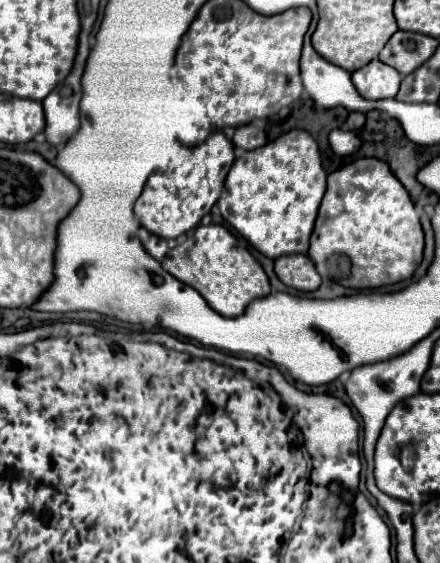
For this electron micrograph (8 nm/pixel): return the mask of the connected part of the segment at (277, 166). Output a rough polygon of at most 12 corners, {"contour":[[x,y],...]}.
{"contour":[[289,130],[233,162],[217,206],[267,258],[307,254],[325,178]]}

